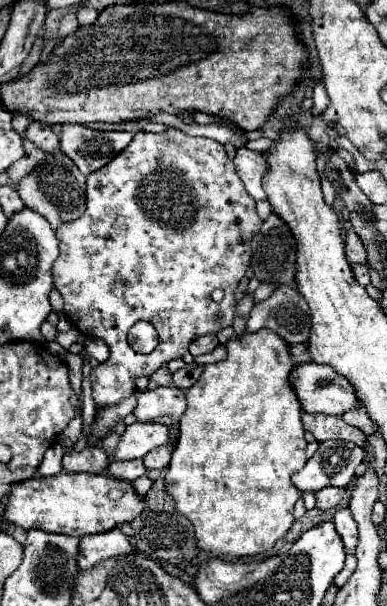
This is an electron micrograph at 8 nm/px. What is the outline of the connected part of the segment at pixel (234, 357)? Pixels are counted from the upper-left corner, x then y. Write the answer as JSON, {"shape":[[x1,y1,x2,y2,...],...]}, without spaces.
{"shape":[[260,329,256,333,244,333,242,337,234,337,226,343,228,347,228,357,224,361,218,361,214,365,206,365,202,377,198,379,198,383,194,383,188,391,186,391,186,399,188,399,188,409,180,419,180,439,178,445,172,453,172,461,168,465,168,473,164,477,164,491,174,499,176,503,176,511,180,515,184,515,186,519,190,519,192,527,194,527,194,537,196,537,196,547,204,553,210,553,214,557,254,557,254,555,262,555,268,553,274,543,278,539,282,539,286,535,286,531,290,529,290,525,294,523,294,503,300,497,300,491,294,487,292,483,292,475,296,471,300,471,306,463,306,439,304,439,304,429,302,429,302,421,300,421,300,403,294,395,294,391,290,391,290,383,288,383,288,375,294,367,294,363,290,361,288,355,288,343,278,337,274,331,268,329]]}

